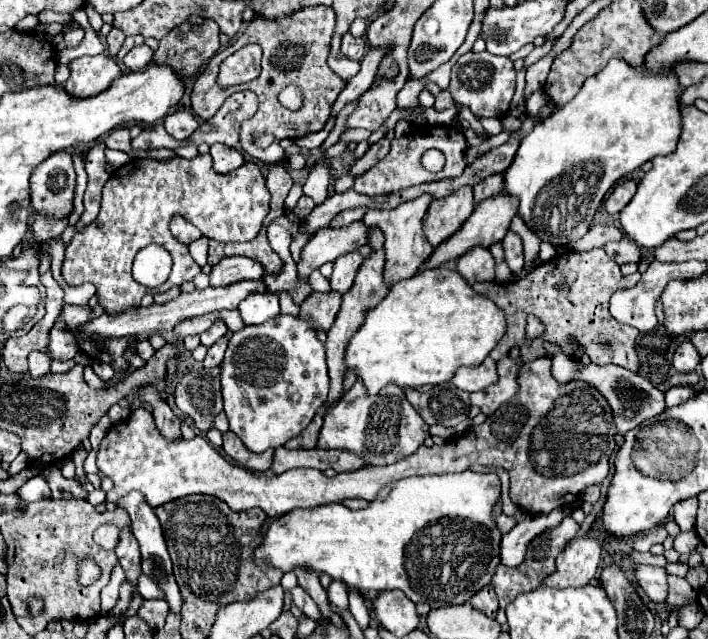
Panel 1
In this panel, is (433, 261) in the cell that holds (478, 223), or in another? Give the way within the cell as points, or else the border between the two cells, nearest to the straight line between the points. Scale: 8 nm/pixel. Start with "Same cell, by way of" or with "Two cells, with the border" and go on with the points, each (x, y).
Same cell, by way of (457, 242)

